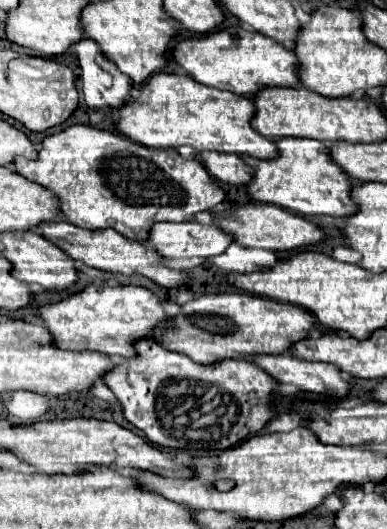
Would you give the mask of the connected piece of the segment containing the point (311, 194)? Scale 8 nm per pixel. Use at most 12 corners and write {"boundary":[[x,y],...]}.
{"boundary":[[279,139],[255,167],[255,201],[305,217],[349,217],[353,181],[331,143]]}

